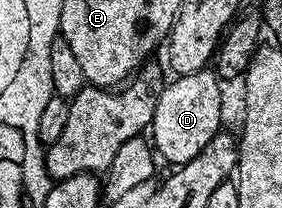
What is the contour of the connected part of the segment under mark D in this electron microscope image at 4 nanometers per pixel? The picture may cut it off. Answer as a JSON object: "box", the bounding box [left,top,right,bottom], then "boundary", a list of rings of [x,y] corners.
{"box":[150,69,222,167],"boundary":[[[210,69],[200,72],[179,74],[174,81],[163,88],[160,99],[157,100],[156,113],[153,115],[153,123],[150,128],[150,139],[155,152],[177,167],[186,165],[196,157],[212,141],[222,126],[222,87],[218,75]]]}

